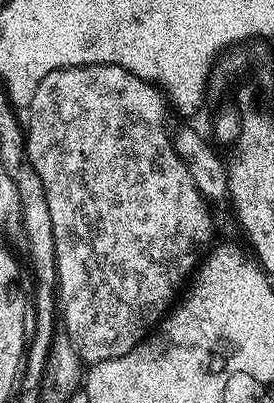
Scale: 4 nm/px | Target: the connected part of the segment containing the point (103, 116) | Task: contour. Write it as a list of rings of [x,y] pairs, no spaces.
[[[96,63],[86,67],[63,67],[59,71],[47,73],[47,77],[39,81],[35,89],[35,97],[27,108],[29,123],[27,119],[25,153],[29,156],[29,164],[35,169],[45,190],[47,209],[51,209],[51,229],[55,237],[55,257],[57,258],[59,313],[60,316],[62,314],[65,317],[66,331],[64,332],[67,338],[73,342],[73,348],[77,350],[77,354],[89,365],[102,363],[127,353],[150,334],[151,329],[156,328],[166,312],[170,310],[171,304],[178,298],[182,290],[181,282],[185,278],[188,280],[194,274],[207,248],[214,242],[212,241],[213,221],[205,212],[206,200],[197,192],[195,181],[191,181],[191,173],[187,173],[187,165],[183,165],[183,161],[175,153],[170,128],[165,128],[165,111],[167,112],[167,100],[152,83],[110,63]]]

